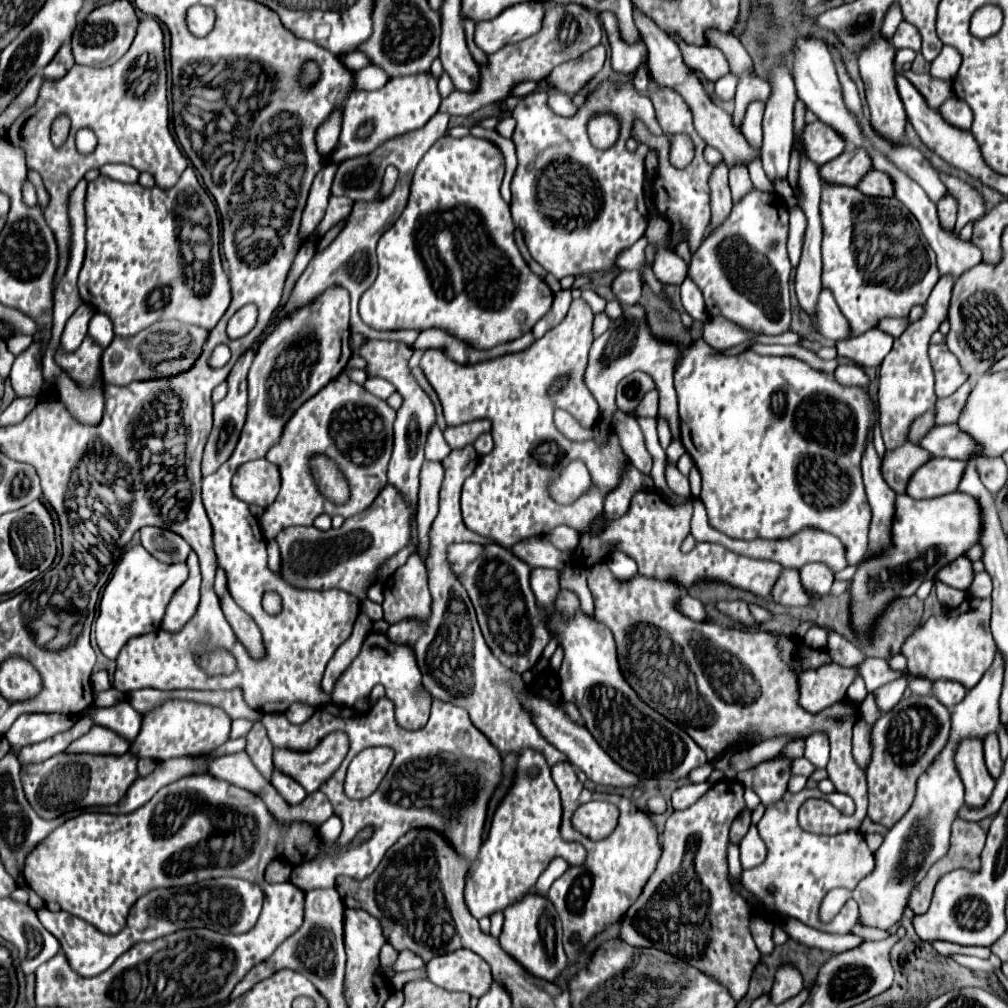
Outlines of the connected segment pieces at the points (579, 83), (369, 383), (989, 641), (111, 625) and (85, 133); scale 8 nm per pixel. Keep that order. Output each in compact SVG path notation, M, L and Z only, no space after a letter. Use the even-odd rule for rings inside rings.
M598 44L596 48L584 52L582 58L556 66L550 72L548 82L550 82L550 86L564 90L566 94L576 94L586 84L588 78L592 78L596 72L600 72L604 60L606 60L606 48L602 44ZM586 56L596 56L596 58L586 58Z
M368 378L362 386L364 386L368 392L372 392L374 396L382 398L382 400L386 400L386 398L394 392L394 386L392 386L390 382L382 380L382 378Z
M968 596L958 608L930 616L924 626L902 644L902 654L908 658L908 670L912 674L924 674L928 680L954 680L966 690L972 690L984 672L990 668L996 652L994 638L990 634L990 598Z
M140 544L132 548L128 548L122 554L120 562L116 564L112 578L104 588L100 600L100 612L94 622L98 648L108 660L116 660L120 648L126 644L128 638L156 632L160 628L168 602L188 578L186 564L164 564L156 560L152 554L148 554Z
M80 128L76 132L76 148L80 154L90 154L96 148L96 134L90 128Z

